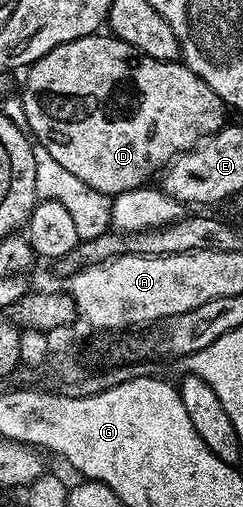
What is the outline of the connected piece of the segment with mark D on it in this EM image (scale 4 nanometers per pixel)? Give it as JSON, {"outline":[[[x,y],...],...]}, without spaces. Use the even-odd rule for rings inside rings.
{"outline":[[[111,33],[67,41],[35,61],[24,75],[25,88],[19,92],[19,98],[32,138],[47,149],[63,169],[75,173],[75,177],[91,185],[91,189],[110,197],[148,184],[148,179],[168,167],[176,156],[196,147],[227,123],[227,108],[215,89],[191,73],[184,62],[168,63],[147,57],[147,53],[135,50]]]}

